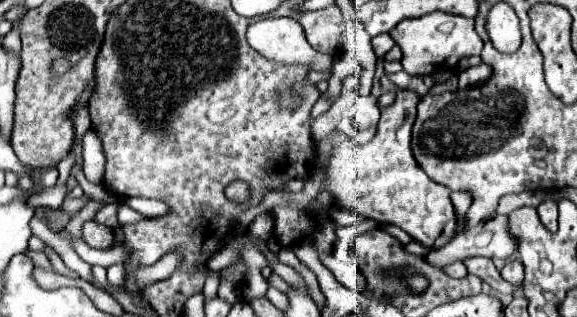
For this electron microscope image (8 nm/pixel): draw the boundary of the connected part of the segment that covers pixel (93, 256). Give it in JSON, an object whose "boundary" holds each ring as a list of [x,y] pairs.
{"boundary":[[[52,228],[52,230],[64,234],[64,236],[72,242],[74,250],[78,252],[78,256],[80,256],[84,262],[88,262],[90,266],[100,264],[100,266],[108,268],[108,266],[112,266],[112,264],[116,264],[116,262],[124,262],[124,260],[126,260],[126,256],[124,256],[124,248],[122,248],[122,246],[108,248],[108,250],[92,250],[92,248],[86,248],[86,242],[84,242],[84,240],[72,240],[72,238],[66,234],[64,228]]]}

